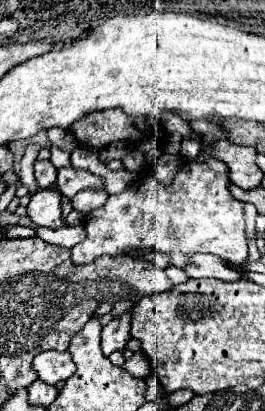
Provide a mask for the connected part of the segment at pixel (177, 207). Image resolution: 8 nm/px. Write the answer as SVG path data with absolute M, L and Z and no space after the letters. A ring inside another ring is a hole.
M207 158L203 162L185 160L169 186L161 184L151 174L141 176L131 186L127 186L127 190L123 190L121 194L111 194L101 208L91 210L85 216L83 224L87 230L87 238L81 244L71 248L75 264L89 264L97 256L103 256L103 254L121 256L127 246L135 248L135 250L151 248L155 252L167 252L173 256L173 266L181 266L185 262L187 254L195 254L195 252L215 254L215 256L229 260L229 262L235 262L235 264L243 264L243 260L247 258L243 202L239 202L231 196L231 192L229 192L229 168L225 166L225 162L215 160L215 158Z

